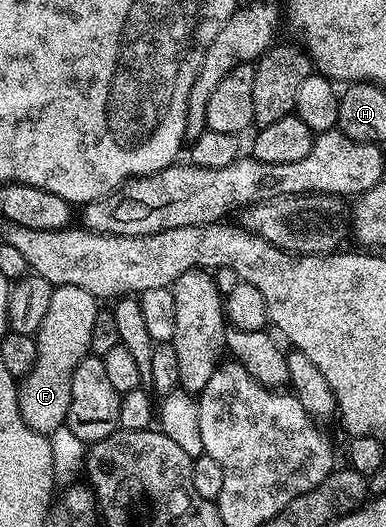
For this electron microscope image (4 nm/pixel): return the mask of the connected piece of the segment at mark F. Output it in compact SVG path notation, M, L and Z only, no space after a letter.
M63 285L53 288L51 305L43 317L43 325L39 325L37 334L37 356L35 369L23 380L20 380L17 400L19 413L23 413L23 421L31 425L39 434L52 436L52 431L62 430L65 427L67 409L71 409L71 377L86 355L90 354L91 329L95 329L95 317L99 310L99 300L96 295L87 293L87 289L79 289L79 285Z

